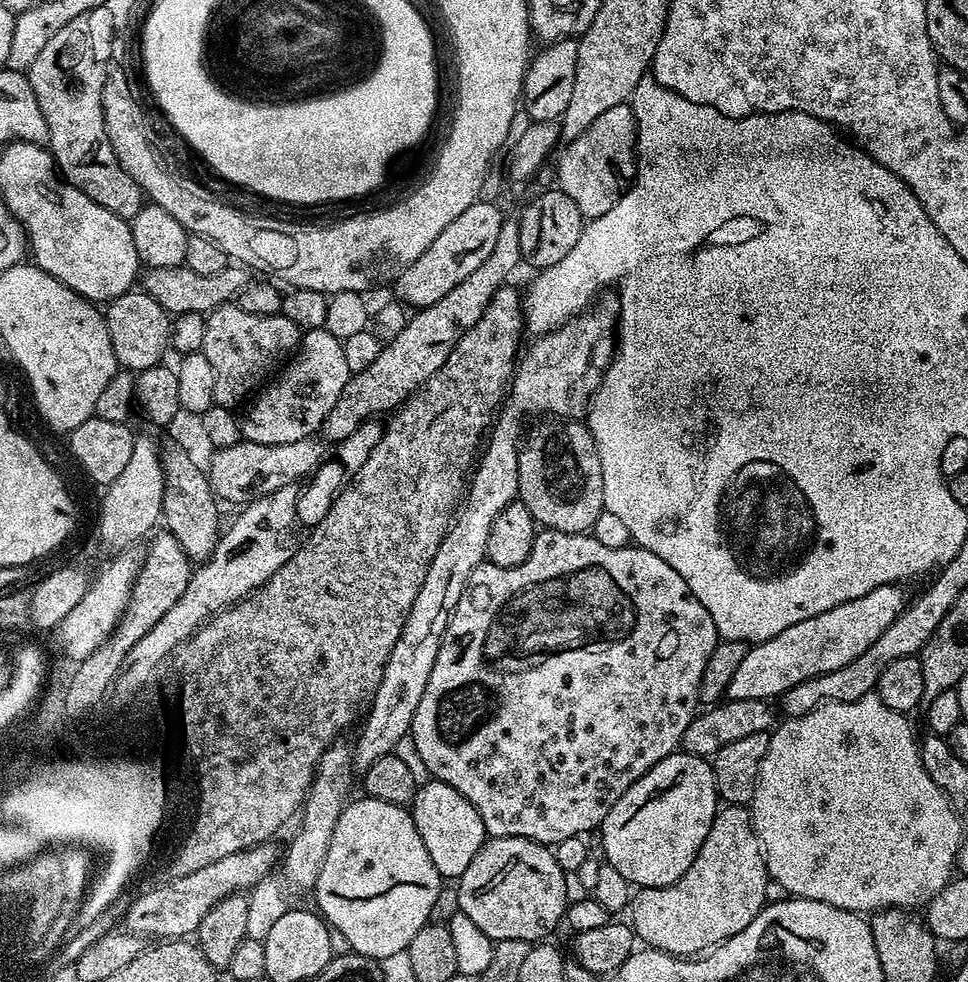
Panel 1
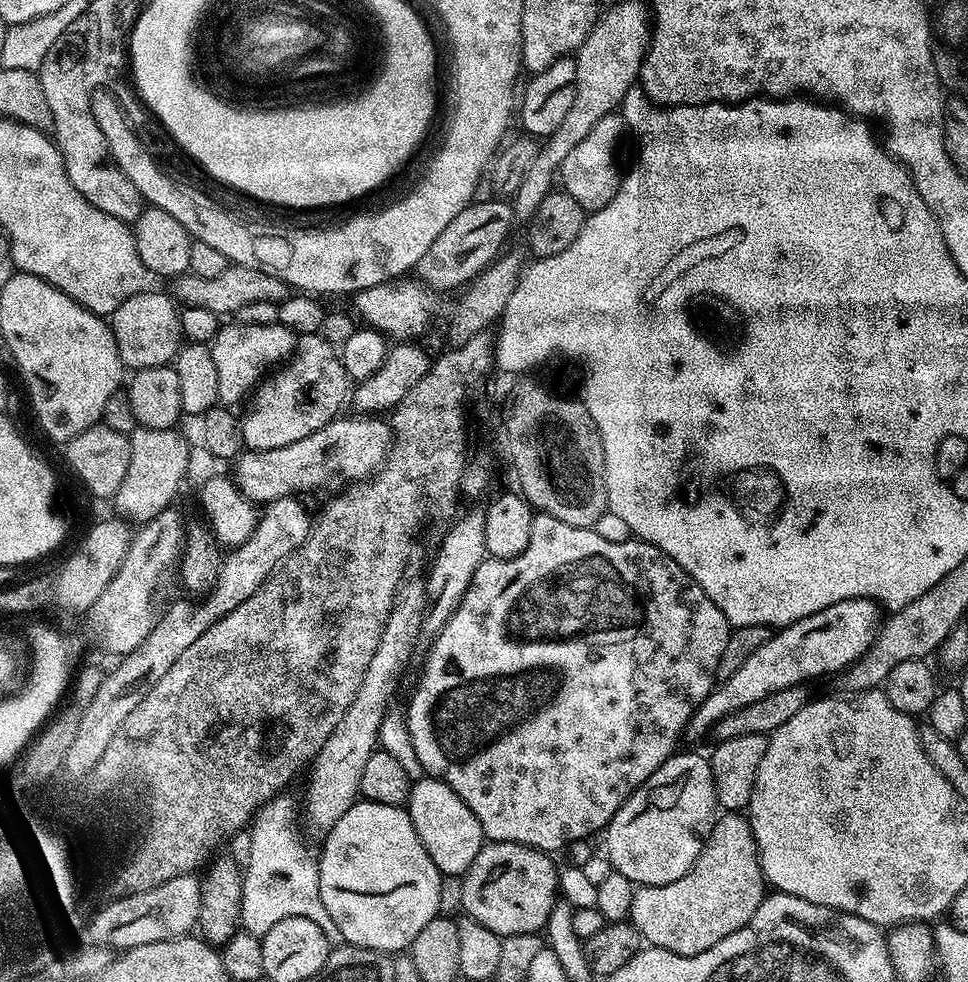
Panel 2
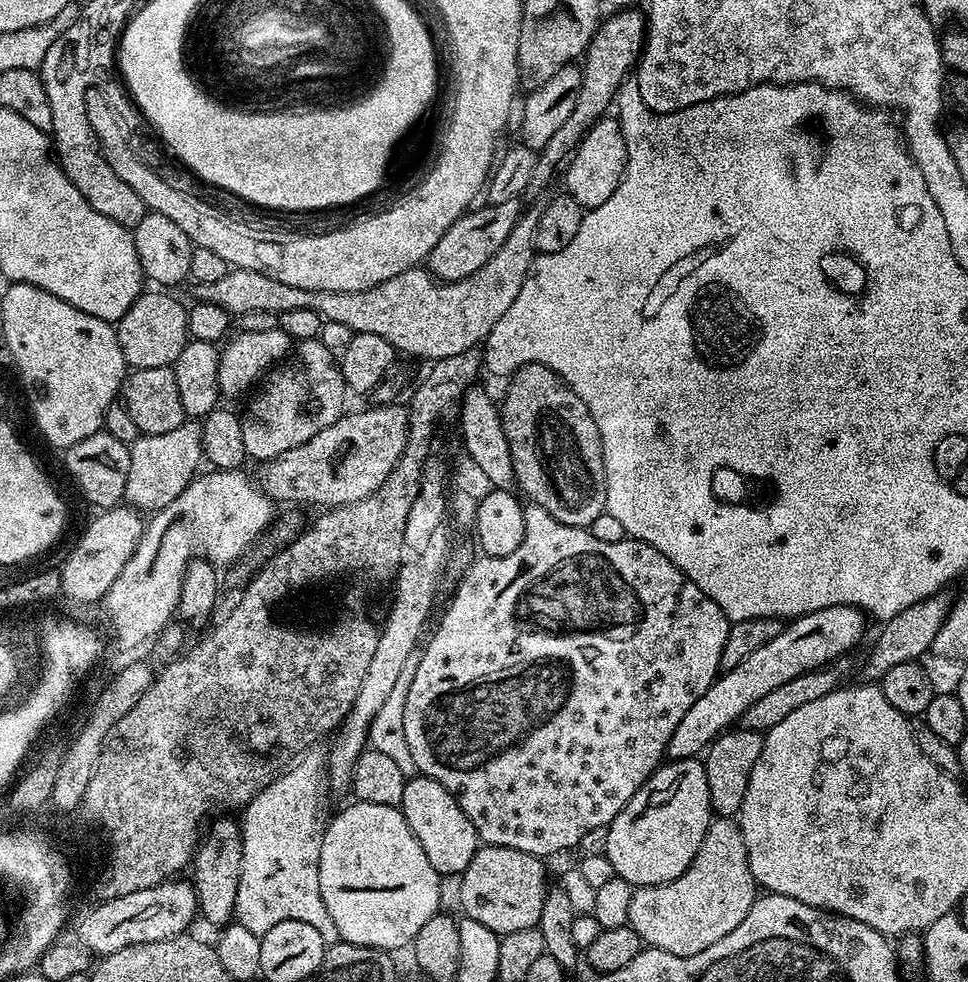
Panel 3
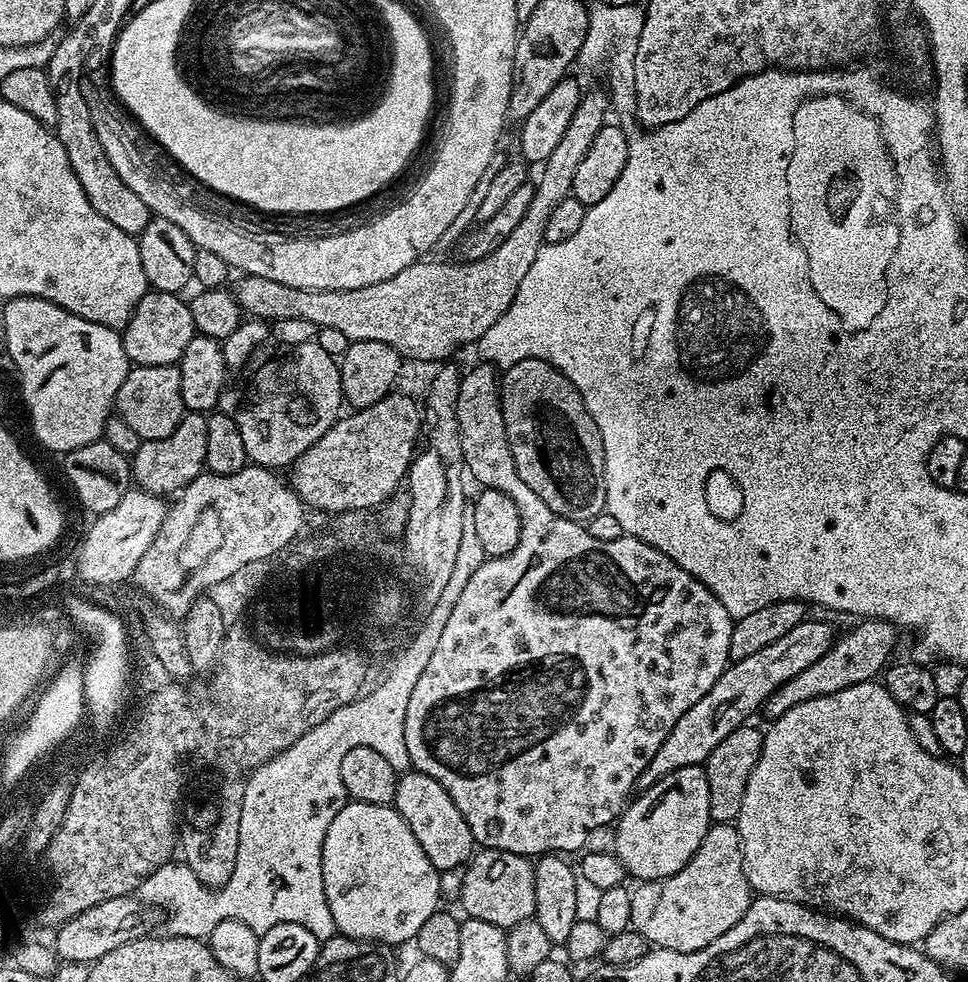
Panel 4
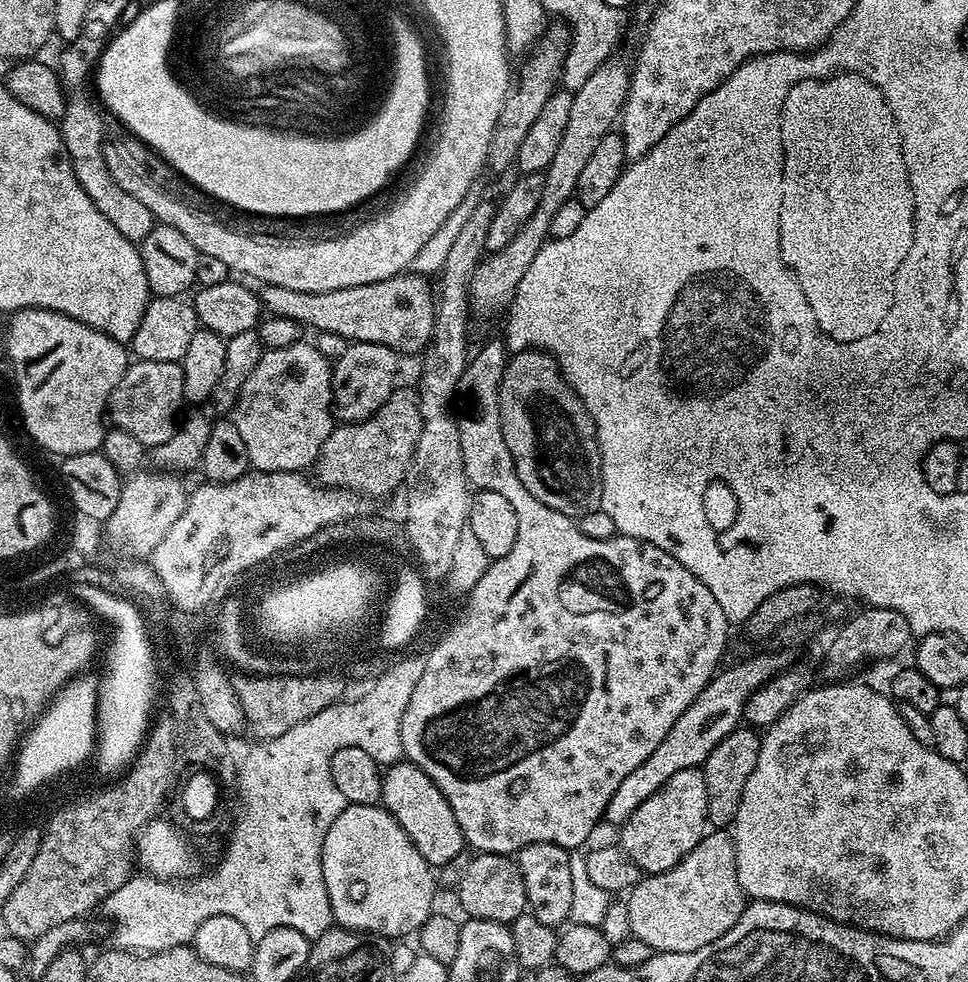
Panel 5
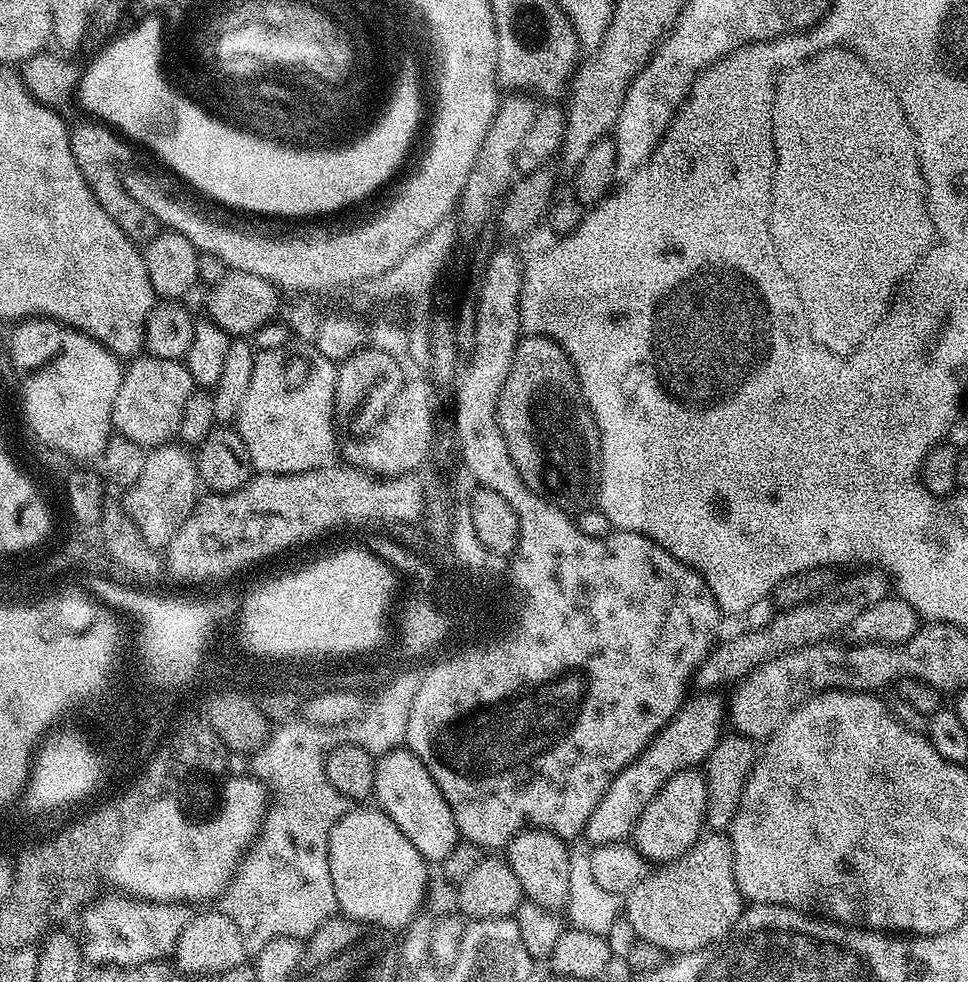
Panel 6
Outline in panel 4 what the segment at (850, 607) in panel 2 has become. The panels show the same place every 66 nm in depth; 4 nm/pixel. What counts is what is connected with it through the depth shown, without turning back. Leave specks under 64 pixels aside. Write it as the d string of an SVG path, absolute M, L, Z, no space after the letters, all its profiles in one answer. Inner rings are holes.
M805 618L770 646L755 651L741 661L729 663L718 682L714 682L714 686L710 686L710 690L706 690L706 694L702 694L702 698L698 698L698 702L694 702L694 706L690 706L690 710L686 710L686 714L678 718L678 723L674 730L670 730L666 742L662 742L658 754L650 758L650 766L642 770L639 787L645 789L654 786L654 782L666 778L666 774L682 766L703 765L714 746L718 746L718 742L722 742L726 734L751 721L751 716L763 709L769 694L778 690L778 686L790 682L790 678L802 674L806 666L814 666L814 662L818 662L822 654L830 651L833 643L832 628L826 621Z

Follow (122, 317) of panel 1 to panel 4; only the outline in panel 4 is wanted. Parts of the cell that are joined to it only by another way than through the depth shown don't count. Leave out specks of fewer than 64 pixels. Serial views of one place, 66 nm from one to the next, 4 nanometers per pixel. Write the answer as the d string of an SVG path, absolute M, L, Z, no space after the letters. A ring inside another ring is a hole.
M149 290L136 304L134 314L128 319L122 335L129 365L166 366L179 365L182 350L186 350L190 338L194 338L198 333L194 318L190 318L188 300L183 295Z

